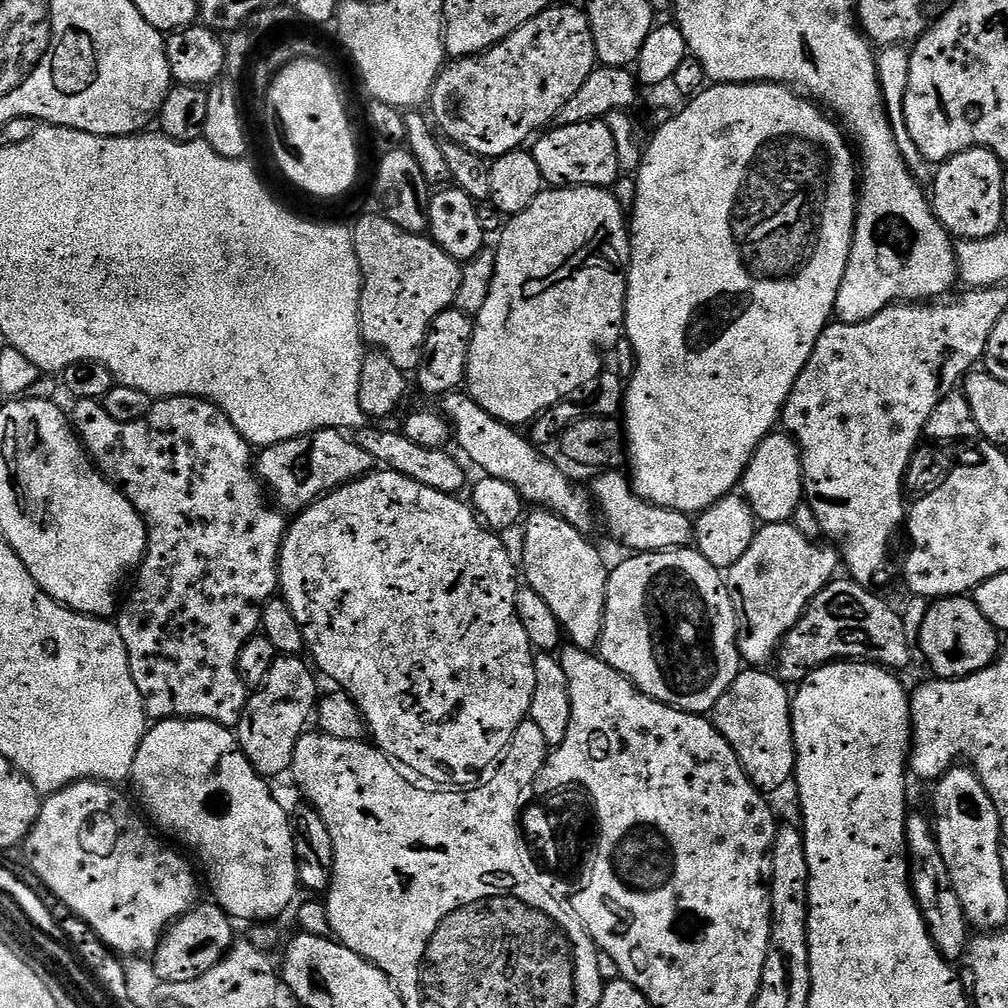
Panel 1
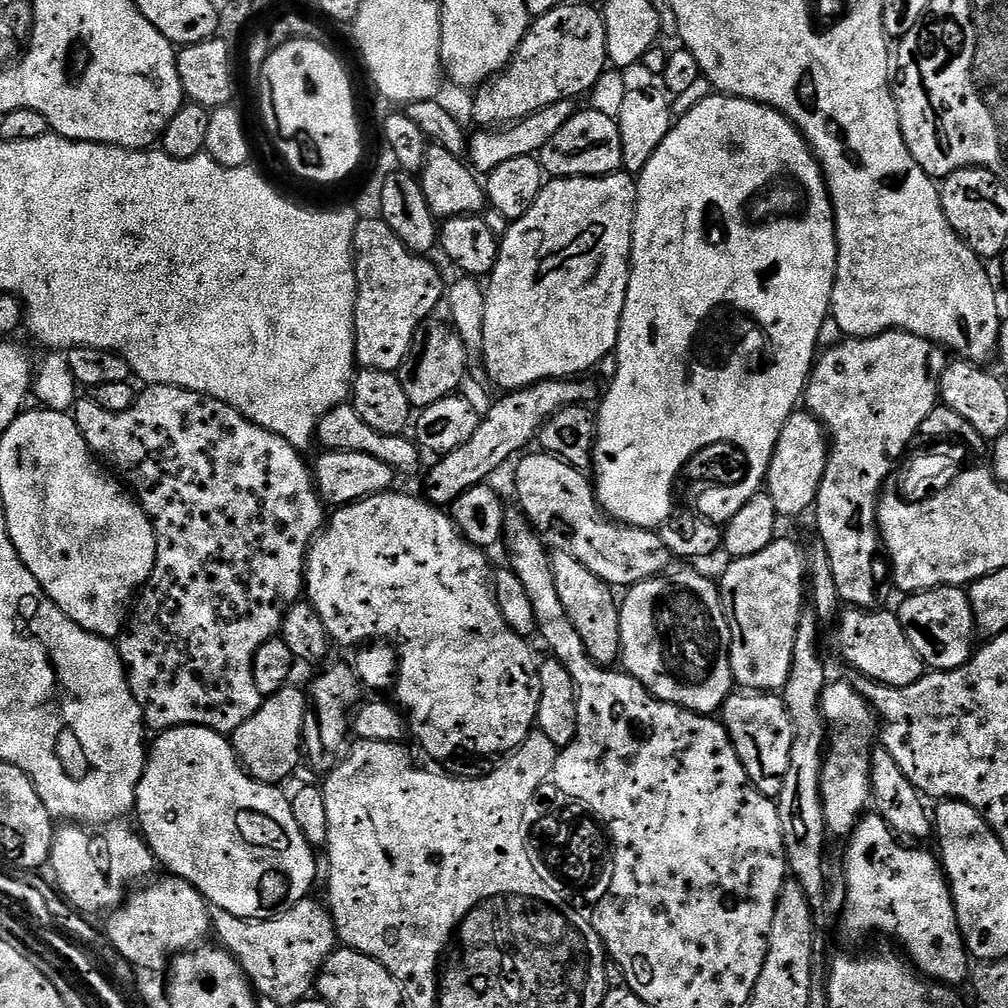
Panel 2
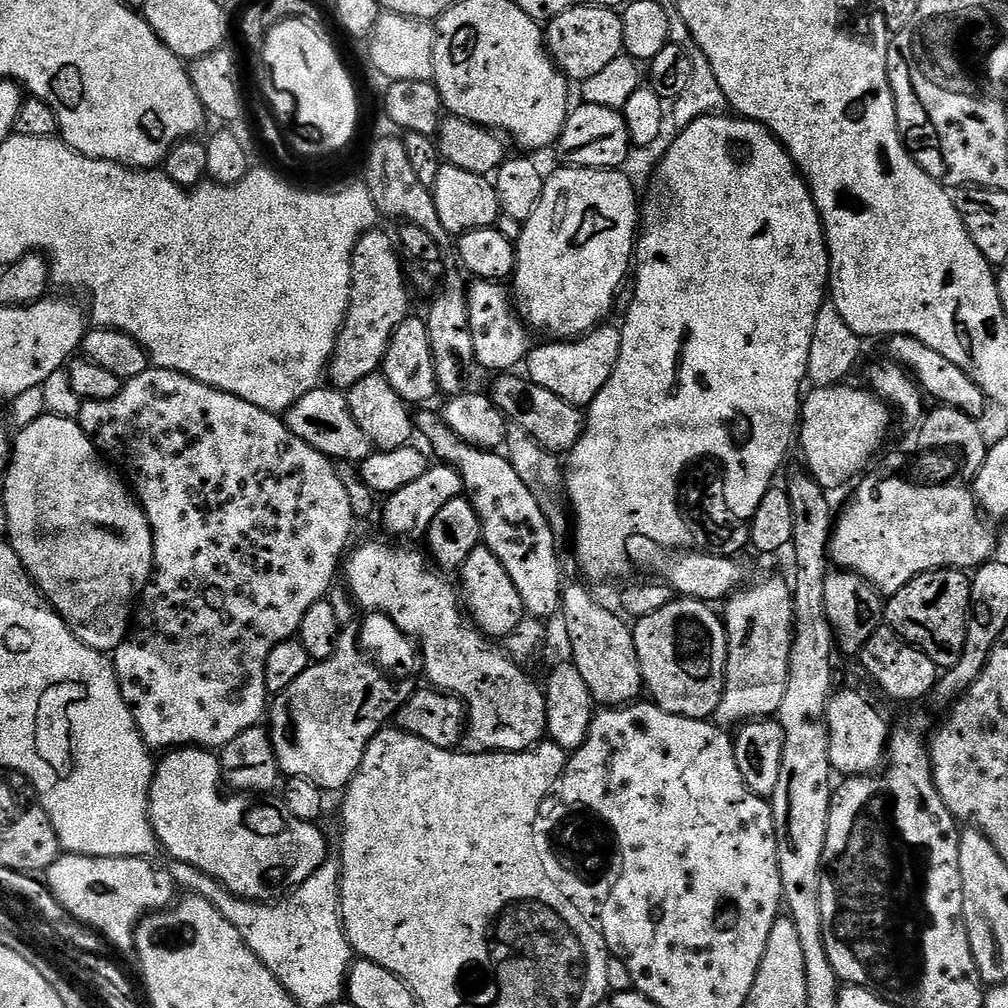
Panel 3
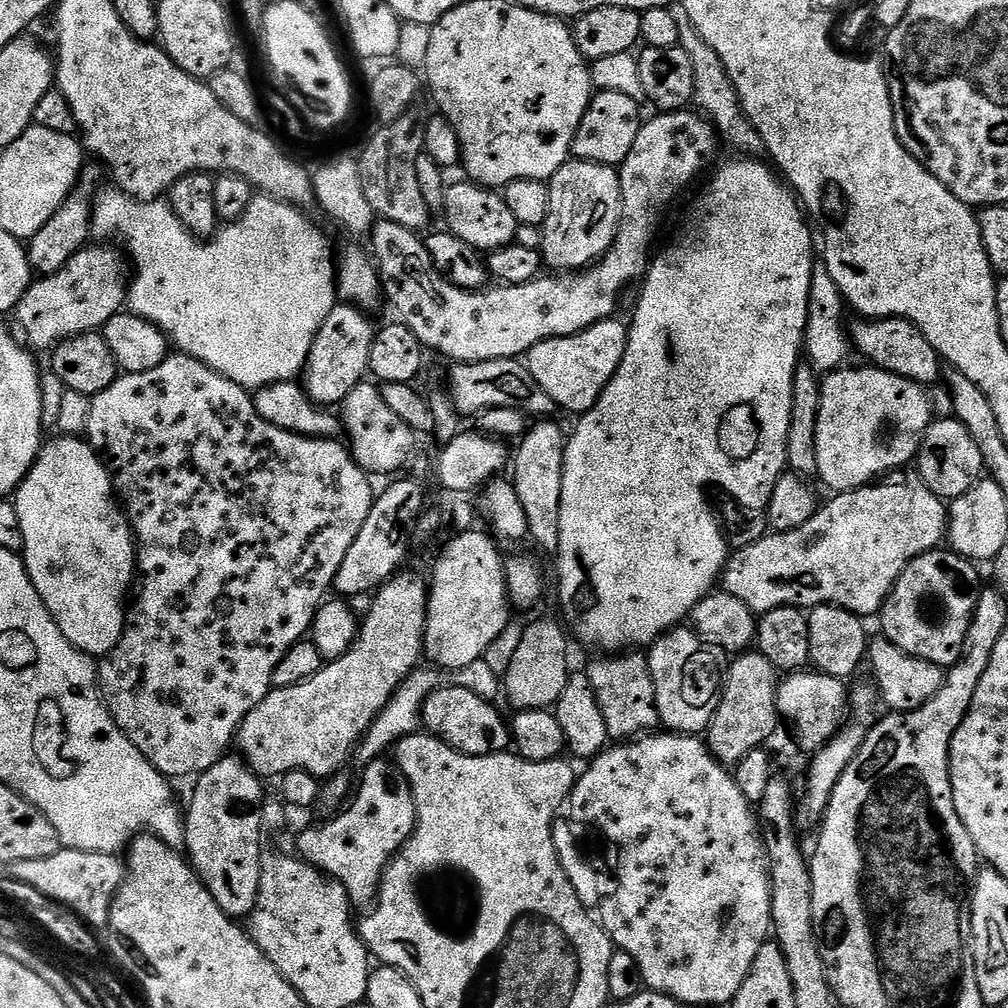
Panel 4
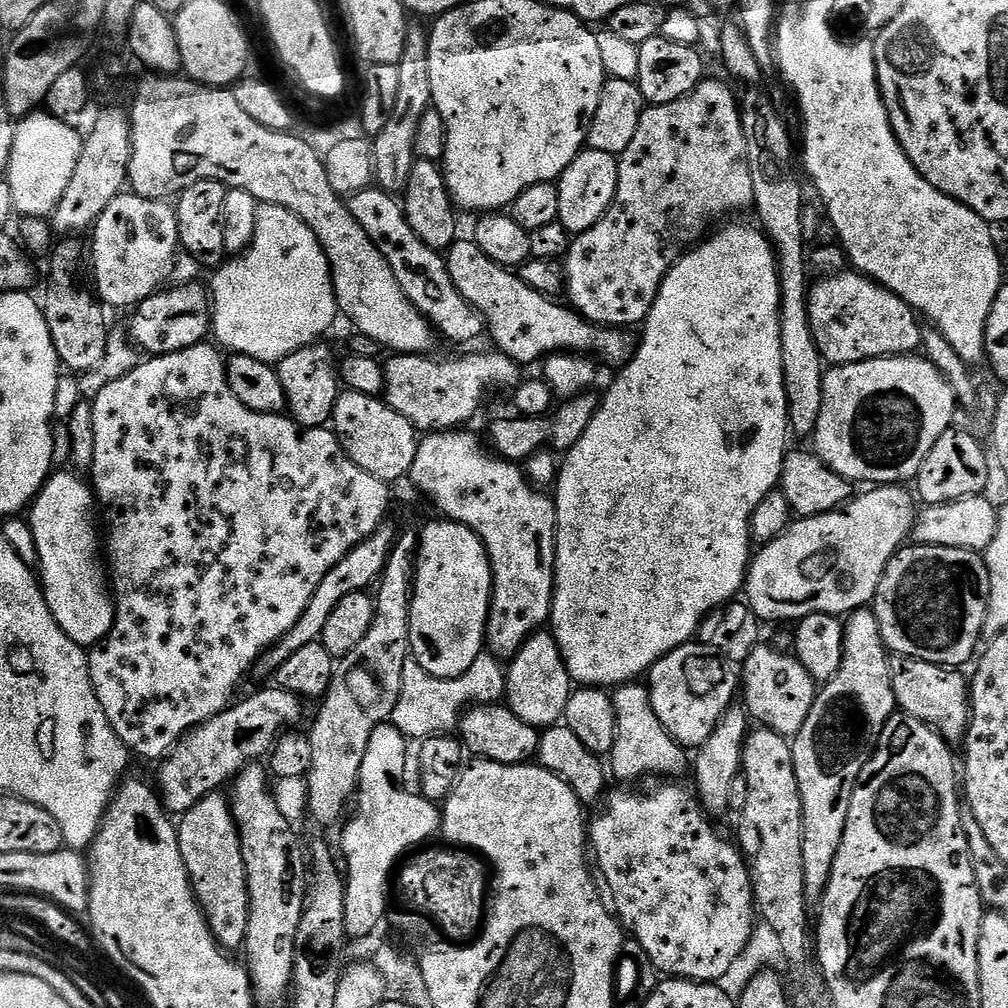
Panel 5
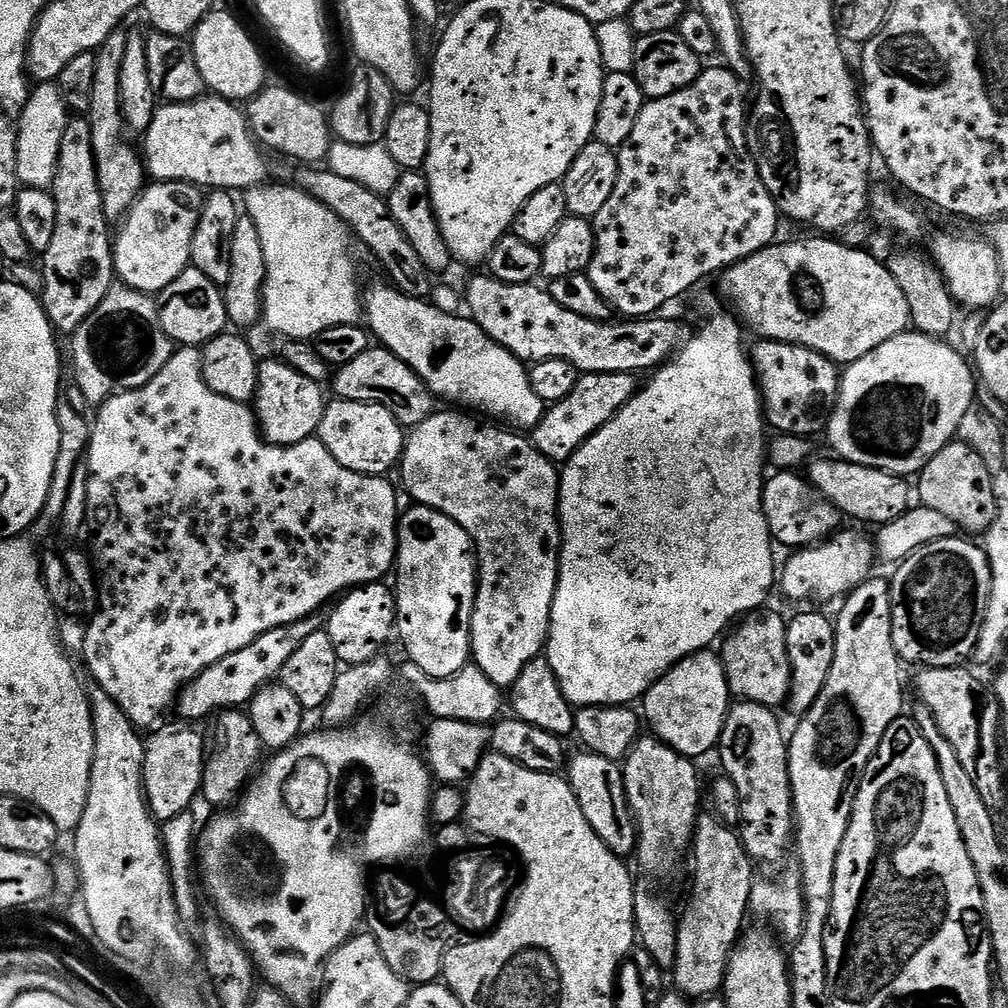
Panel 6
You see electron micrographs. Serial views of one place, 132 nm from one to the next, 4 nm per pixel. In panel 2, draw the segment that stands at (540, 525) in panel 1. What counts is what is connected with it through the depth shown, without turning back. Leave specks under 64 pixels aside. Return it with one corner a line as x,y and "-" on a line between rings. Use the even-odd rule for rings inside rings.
563,550
557,553
552,556
554,586
558,590
558,598
562,598
562,606
566,606
566,614
570,614
570,622
574,622
574,630
578,630
578,638
582,638
582,646
586,646
586,654
590,654
596,664
615,665
622,646
617,593
612,585
602,582
598,574
590,574
578,558

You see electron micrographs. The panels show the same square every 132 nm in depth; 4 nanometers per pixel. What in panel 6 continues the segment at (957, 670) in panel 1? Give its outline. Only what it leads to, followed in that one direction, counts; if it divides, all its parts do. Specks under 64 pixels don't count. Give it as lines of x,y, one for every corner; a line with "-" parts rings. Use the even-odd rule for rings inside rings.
955,535
930,542
900,561
890,576
894,650
905,665
954,668
973,655
991,594
991,566
985,549
968,540

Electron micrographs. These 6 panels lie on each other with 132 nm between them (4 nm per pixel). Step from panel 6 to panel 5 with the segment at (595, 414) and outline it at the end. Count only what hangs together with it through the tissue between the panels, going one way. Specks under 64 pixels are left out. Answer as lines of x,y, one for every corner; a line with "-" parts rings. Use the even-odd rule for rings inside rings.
587,390
572,399
565,399
560,404
561,408
559,405
549,416
517,415
516,420
494,421
492,429
489,430
488,436
486,435
491,451
503,460
513,462
527,461
536,452
545,451
547,448
556,454
568,453
576,445
578,438
582,438
586,426
590,426
597,408
600,407
601,397
595,396
594,393
595,391

